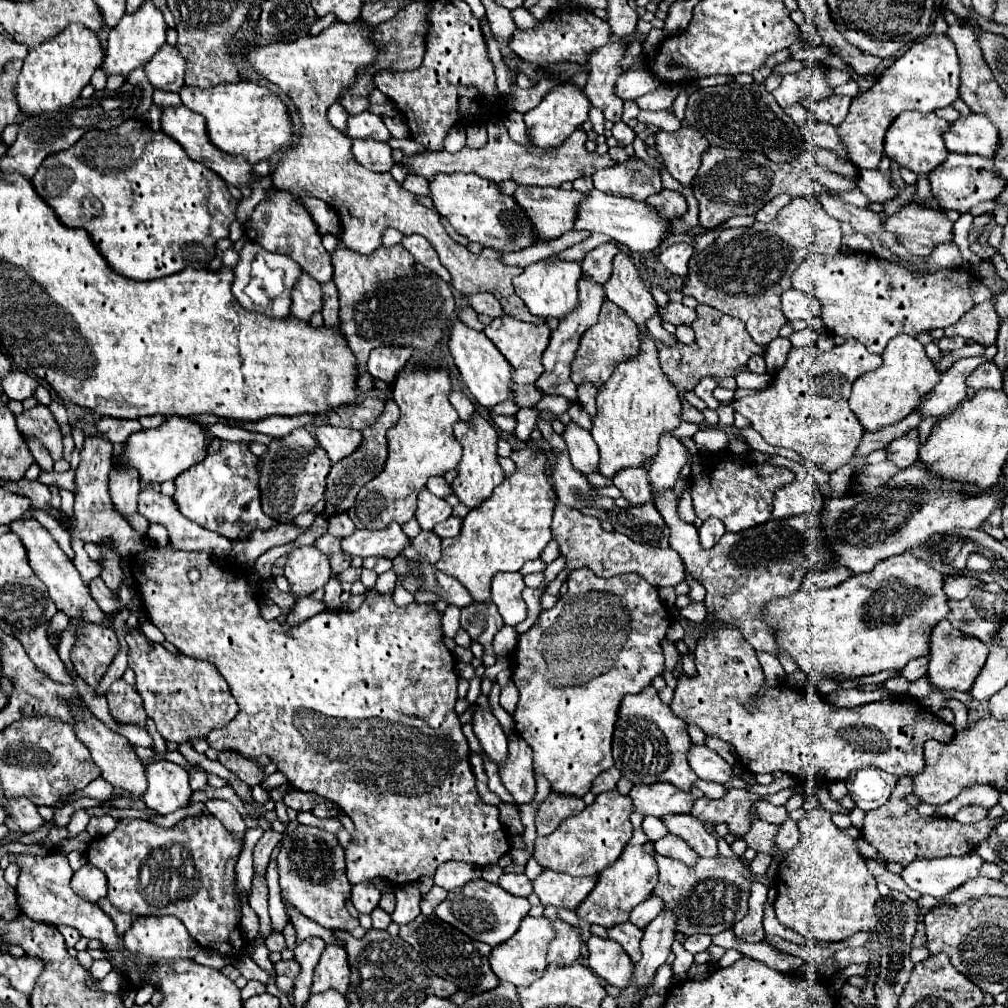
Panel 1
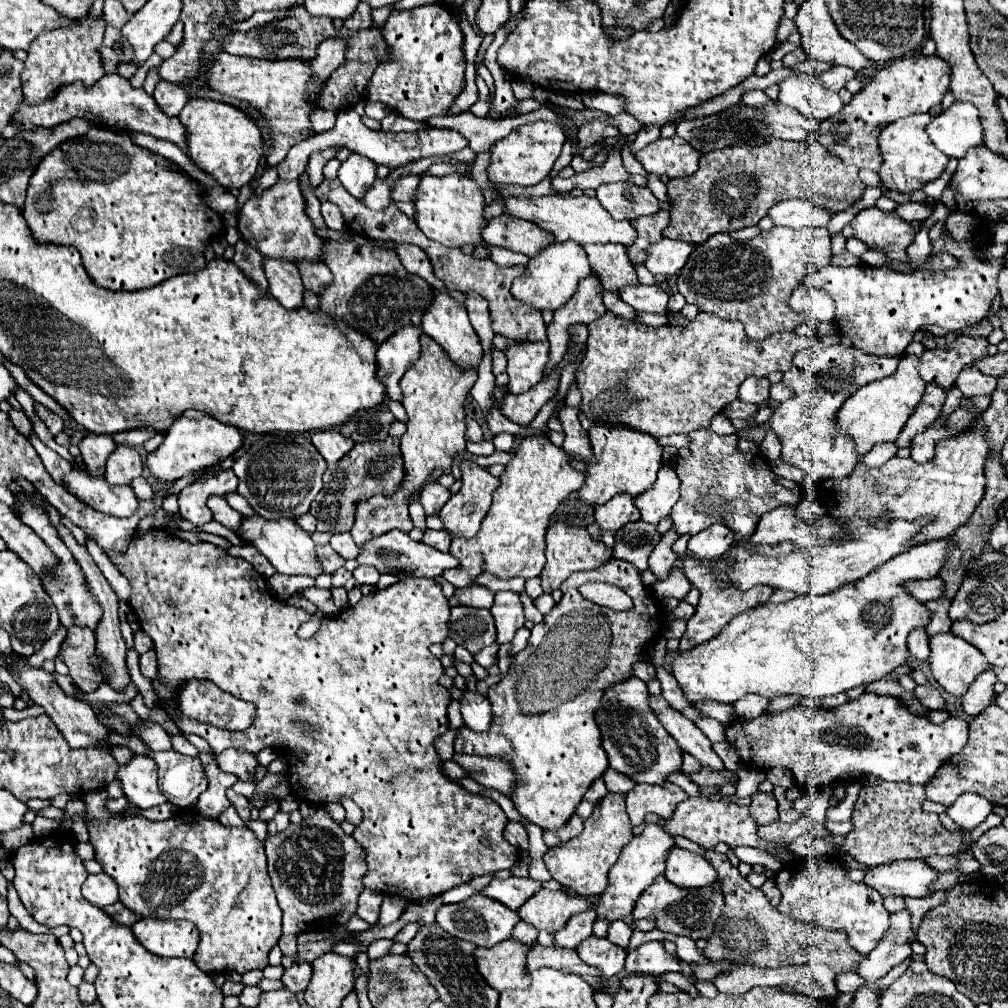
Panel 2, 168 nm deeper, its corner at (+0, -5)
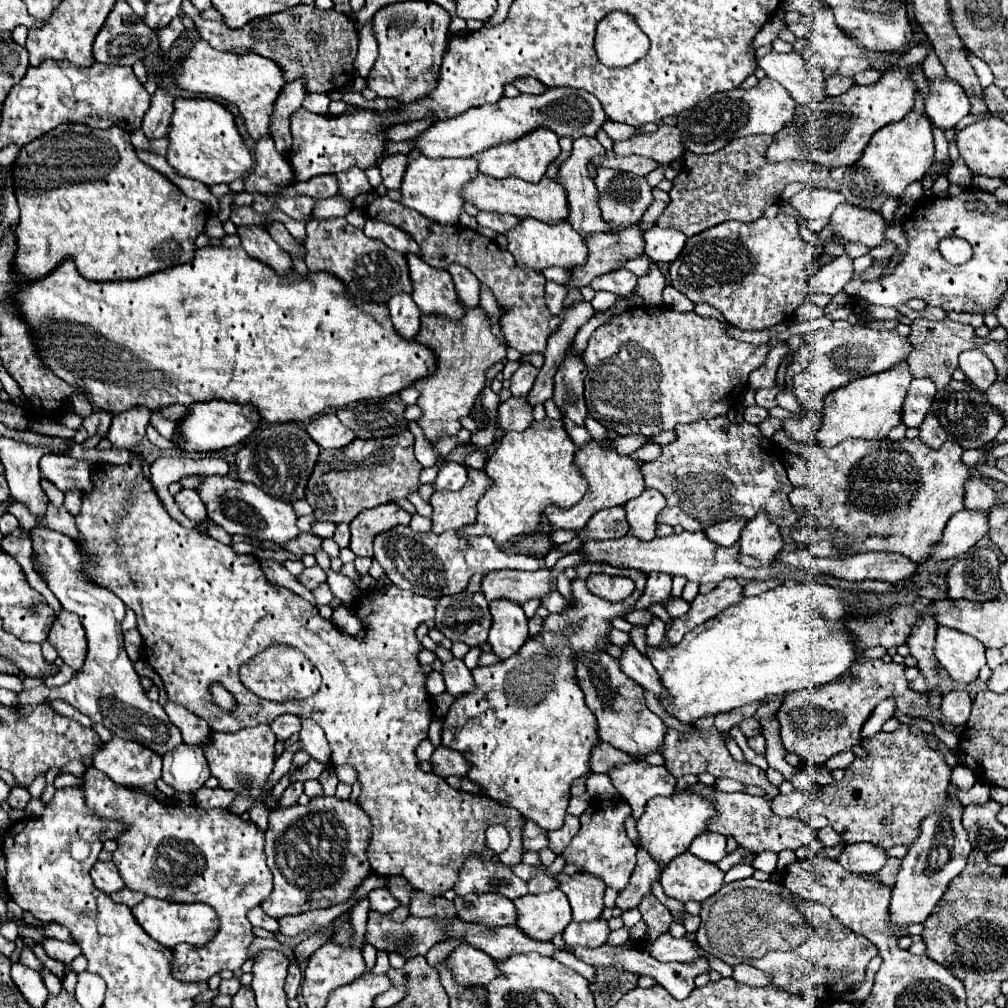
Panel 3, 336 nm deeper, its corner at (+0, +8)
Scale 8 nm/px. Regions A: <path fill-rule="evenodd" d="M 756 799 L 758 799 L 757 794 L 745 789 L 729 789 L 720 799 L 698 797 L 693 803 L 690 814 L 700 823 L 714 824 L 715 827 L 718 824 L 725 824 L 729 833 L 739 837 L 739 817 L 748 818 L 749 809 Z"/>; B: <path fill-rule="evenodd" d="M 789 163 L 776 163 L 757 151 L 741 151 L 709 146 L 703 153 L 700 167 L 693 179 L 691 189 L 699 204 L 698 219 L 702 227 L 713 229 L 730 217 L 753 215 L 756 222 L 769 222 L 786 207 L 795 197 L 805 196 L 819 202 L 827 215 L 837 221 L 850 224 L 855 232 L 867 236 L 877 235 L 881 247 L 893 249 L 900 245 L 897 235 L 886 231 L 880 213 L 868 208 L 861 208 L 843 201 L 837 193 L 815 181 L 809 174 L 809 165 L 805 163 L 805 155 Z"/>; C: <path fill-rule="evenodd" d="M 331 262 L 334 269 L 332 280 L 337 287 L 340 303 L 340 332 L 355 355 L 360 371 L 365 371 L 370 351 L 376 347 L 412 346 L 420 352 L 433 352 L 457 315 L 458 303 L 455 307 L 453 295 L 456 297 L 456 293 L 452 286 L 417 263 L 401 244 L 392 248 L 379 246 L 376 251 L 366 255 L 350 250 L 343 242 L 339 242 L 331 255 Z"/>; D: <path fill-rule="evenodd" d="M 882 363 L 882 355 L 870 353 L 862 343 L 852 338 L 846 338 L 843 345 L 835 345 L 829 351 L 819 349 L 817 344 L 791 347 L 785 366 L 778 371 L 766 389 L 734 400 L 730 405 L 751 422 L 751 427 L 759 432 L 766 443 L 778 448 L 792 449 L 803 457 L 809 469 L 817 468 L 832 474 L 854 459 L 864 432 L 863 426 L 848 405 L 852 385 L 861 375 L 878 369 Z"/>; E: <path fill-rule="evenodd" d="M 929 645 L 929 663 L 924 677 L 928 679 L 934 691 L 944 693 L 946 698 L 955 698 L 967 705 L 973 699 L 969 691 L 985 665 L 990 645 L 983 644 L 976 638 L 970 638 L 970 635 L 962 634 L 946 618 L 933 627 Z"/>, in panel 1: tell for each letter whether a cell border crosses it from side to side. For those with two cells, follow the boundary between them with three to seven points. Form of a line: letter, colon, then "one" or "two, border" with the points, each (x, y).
A: one
B: two, border (793, 197), (785, 193), (777, 194), (755, 215)
C: one
D: one
E: two, border (926, 674), (937, 687), (968, 691)

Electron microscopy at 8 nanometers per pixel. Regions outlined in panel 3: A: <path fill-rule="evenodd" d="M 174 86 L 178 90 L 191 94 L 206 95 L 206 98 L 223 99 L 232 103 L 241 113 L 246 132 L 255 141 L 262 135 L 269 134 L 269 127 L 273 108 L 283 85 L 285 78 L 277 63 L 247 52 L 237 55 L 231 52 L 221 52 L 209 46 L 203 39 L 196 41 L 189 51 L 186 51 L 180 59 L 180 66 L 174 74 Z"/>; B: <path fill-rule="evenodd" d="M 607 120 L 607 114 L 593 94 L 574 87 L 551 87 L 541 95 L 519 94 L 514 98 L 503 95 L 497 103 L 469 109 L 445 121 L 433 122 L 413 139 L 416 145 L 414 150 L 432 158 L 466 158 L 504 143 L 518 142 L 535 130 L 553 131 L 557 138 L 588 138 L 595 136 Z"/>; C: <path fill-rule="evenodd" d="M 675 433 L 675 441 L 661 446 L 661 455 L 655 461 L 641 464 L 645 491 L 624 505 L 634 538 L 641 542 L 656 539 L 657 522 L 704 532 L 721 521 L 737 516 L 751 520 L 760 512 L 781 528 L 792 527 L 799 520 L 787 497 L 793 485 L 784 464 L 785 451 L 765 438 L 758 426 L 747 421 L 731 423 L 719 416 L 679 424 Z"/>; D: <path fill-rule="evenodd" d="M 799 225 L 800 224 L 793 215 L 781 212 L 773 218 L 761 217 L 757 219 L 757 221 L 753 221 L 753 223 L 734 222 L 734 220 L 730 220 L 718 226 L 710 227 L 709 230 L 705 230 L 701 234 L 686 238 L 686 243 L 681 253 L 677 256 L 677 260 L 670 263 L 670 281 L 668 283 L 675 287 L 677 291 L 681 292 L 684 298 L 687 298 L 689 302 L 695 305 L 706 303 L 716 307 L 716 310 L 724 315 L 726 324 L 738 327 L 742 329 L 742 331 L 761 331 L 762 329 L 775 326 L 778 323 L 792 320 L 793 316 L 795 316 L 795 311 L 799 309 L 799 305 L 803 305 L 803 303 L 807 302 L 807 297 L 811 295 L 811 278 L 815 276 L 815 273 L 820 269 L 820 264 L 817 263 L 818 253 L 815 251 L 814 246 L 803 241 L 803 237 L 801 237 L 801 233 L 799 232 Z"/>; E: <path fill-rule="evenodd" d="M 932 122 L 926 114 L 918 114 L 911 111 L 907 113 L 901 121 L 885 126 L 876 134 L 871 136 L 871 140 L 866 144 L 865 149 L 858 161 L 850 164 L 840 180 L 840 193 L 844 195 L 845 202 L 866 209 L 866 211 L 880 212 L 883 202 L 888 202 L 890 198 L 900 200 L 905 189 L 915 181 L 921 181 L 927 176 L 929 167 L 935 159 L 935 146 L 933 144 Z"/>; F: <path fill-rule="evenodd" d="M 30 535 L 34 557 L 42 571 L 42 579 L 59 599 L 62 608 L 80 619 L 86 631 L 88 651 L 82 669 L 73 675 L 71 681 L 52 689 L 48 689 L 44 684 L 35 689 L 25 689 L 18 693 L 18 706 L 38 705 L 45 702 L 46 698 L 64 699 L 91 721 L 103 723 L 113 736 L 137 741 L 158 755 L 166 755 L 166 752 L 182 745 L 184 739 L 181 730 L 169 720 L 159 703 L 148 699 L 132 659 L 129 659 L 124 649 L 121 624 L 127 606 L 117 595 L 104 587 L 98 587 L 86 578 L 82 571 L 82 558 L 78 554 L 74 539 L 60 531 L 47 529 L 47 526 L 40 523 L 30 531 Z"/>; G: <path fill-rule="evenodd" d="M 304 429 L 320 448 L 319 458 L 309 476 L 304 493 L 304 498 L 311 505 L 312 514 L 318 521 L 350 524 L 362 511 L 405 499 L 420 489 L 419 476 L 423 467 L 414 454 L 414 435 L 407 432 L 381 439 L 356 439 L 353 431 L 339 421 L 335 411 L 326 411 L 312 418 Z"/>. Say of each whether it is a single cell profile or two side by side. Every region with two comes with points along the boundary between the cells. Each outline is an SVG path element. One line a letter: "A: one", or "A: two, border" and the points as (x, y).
A: one
B: one
C: two, border (645, 488), (655, 489), (665, 499), (665, 504), (657, 514), (656, 519), (658, 521)
D: one
E: one
F: one
G: two, border (355, 439), (353, 438), (340, 448), (320, 450)

